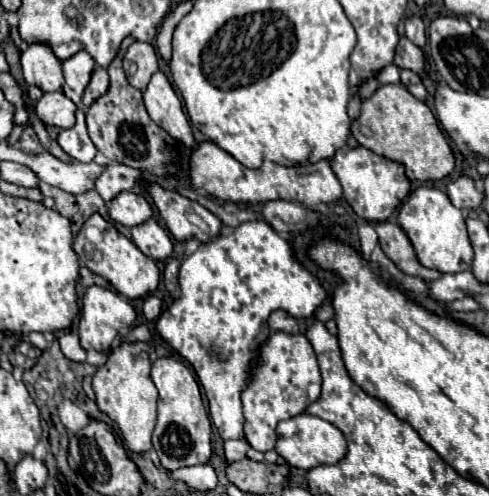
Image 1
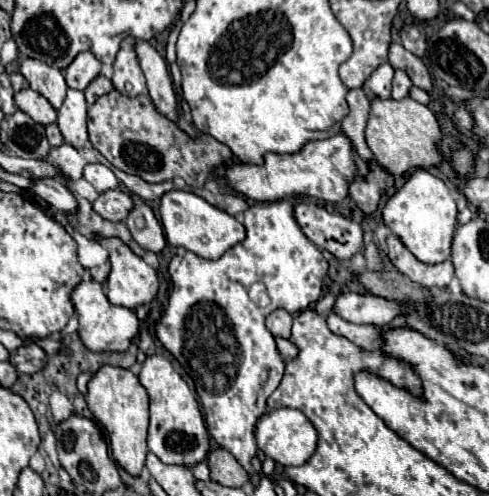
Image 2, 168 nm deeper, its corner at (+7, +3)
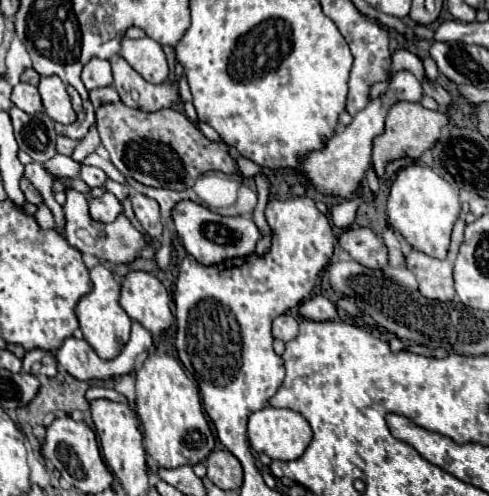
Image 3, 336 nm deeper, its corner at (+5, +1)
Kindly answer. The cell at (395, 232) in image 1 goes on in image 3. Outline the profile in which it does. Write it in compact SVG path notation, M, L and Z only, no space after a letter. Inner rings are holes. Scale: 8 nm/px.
M459 219L453 227L451 247L445 259L433 259L421 251L411 251L411 255L407 255L407 267L415 273L423 297L435 301L453 301L455 289L453 289L451 273L453 273L455 257L459 253L459 245L463 241L463 229L465 229L465 221Z

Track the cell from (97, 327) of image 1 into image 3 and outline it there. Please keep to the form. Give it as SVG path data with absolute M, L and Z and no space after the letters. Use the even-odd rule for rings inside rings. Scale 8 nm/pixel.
M101 263L91 267L89 275L91 275L91 281L93 281L93 291L87 293L79 301L77 319L79 319L81 331L83 331L83 339L95 349L95 353L101 359L113 359L123 349L123 345L127 343L127 337L131 333L131 319L119 305L121 283L117 283L113 271L105 265L101 265Z

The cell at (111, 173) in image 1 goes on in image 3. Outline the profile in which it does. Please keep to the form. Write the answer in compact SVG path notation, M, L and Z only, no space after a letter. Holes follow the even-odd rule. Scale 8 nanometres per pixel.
M81 165L81 175L79 177L89 187L103 187L103 183L107 181L107 175L99 167L91 167L91 165Z

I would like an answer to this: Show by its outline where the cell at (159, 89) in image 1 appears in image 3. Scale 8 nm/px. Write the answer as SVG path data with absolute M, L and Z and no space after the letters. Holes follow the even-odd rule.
M149 37L121 39L119 55L149 83L163 83L169 77L167 57L161 45Z

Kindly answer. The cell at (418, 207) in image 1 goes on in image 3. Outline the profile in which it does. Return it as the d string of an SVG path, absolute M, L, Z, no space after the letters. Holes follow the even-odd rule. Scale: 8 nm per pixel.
M407 165L397 173L387 199L387 215L395 231L399 231L405 237L405 241L411 243L417 251L443 259L447 255L451 229L459 213L461 203L457 189L443 181L443 177L439 177L431 167Z

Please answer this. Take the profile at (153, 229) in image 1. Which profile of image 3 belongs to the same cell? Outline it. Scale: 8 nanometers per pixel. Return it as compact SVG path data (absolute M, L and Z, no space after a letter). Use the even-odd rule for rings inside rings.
M135 193L131 197L133 201L133 209L135 209L135 215L137 219L141 221L145 233L149 237L161 237L161 231L163 231L163 223L161 223L161 213L159 213L159 203L151 197L145 197L141 193Z

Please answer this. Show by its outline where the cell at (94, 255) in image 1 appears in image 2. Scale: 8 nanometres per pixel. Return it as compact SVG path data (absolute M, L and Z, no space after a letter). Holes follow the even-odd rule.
M95 237L99 241L101 247L105 247L109 251L109 261L111 261L111 271L107 277L107 297L113 305L121 305L121 307L137 307L137 305L145 305L151 303L153 297L157 295L159 289L159 281L157 281L157 273L151 265L147 265L143 261L143 257L135 255L121 239L117 237Z

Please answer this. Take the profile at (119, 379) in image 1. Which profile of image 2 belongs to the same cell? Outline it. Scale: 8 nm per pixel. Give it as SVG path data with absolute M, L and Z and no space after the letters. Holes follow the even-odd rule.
M103 365L89 381L87 407L93 411L95 419L105 427L111 453L115 461L131 475L139 475L145 465L147 455L147 425L149 425L149 395L141 387L139 377L123 367Z

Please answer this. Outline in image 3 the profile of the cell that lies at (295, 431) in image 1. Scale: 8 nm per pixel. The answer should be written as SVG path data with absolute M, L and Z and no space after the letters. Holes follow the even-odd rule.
M267 405L265 409L259 409L249 415L247 437L249 437L251 447L257 453L265 453L267 457L279 459L279 461L293 461L293 459L299 459L303 455L303 451L307 449L307 445L311 441L311 427L299 413L295 413L291 409L275 409L275 407Z

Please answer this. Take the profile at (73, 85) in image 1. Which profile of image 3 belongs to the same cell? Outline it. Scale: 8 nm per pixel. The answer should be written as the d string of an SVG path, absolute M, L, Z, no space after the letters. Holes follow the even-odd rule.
M93 57L85 67L83 67L83 75L81 75L85 87L97 89L97 87L109 87L113 85L113 75L111 75L111 63L107 59L97 59Z

